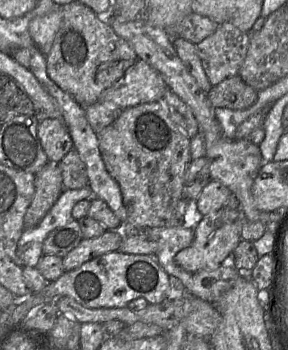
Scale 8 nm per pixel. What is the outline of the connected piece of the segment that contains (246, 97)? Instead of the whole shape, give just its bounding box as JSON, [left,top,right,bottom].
[207,75,258,110]

